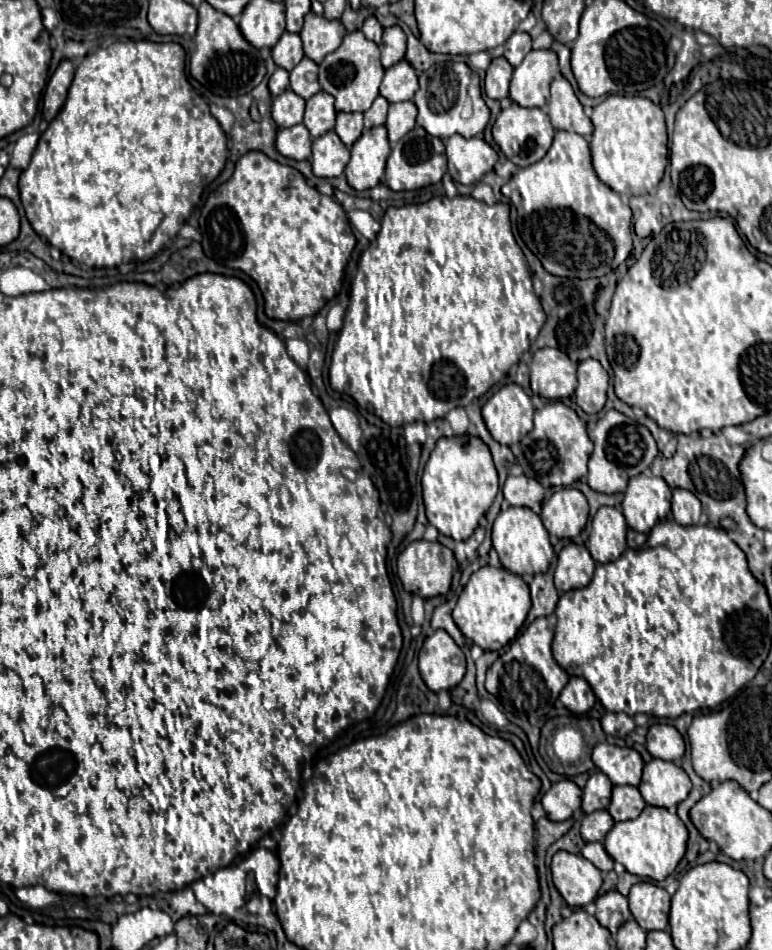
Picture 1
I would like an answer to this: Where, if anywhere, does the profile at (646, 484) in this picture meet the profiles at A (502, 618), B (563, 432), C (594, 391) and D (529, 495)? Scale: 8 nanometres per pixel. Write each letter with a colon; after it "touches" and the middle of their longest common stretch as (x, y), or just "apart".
A: apart
B: apart
C: apart
D: apart

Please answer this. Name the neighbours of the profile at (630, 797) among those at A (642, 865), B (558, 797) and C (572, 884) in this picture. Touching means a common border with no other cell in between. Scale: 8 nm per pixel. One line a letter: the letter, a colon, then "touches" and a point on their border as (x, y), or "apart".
A: touches (633, 818)
B: apart
C: apart

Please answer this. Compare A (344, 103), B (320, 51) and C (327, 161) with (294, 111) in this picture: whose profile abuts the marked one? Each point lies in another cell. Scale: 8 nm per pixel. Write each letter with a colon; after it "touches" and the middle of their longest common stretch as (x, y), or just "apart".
A: apart
B: apart
C: apart

